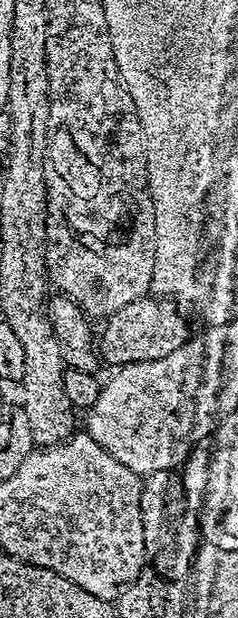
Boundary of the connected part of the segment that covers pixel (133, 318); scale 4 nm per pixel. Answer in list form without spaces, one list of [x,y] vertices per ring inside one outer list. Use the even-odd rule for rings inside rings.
[[[150,294],[135,302],[127,302],[123,310],[115,310],[104,321],[105,329],[99,332],[96,341],[102,361],[112,366],[151,362],[155,358],[167,358],[171,350],[179,350],[189,340],[191,329],[185,321],[186,313],[172,299],[158,298]]]

